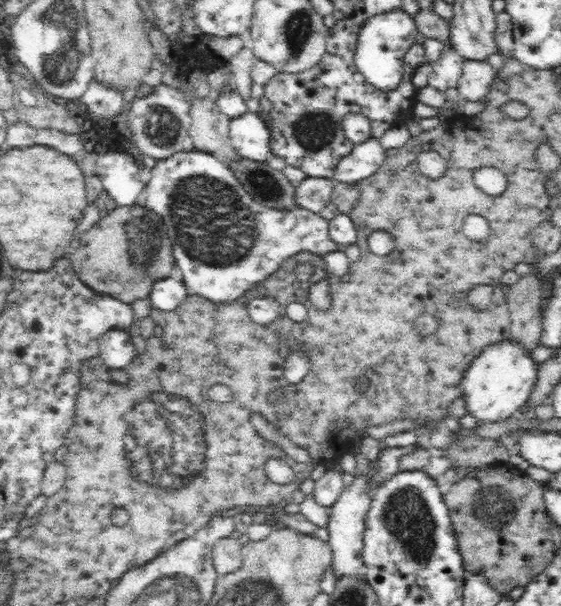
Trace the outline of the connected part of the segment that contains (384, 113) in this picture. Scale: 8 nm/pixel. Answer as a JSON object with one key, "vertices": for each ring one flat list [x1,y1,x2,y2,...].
{"vertices":[[347,19,336,21,334,26,328,28,327,47,319,64,301,73,277,73,261,90,274,106,269,112,272,117,272,127,270,127,272,155,283,157,286,164,299,168,308,177,332,178,336,165,344,156,350,154,355,144,347,138,341,126,342,120,348,114,363,116,370,123,371,136,376,138,380,138,386,131,403,122,411,108,411,94,413,93,411,78,413,72,416,67,428,63,428,60,424,58,424,47,416,43,403,59,403,77,400,82,392,87,392,90,382,90,375,87,368,82,364,73,356,65,359,30,360,27,352,24]]}

